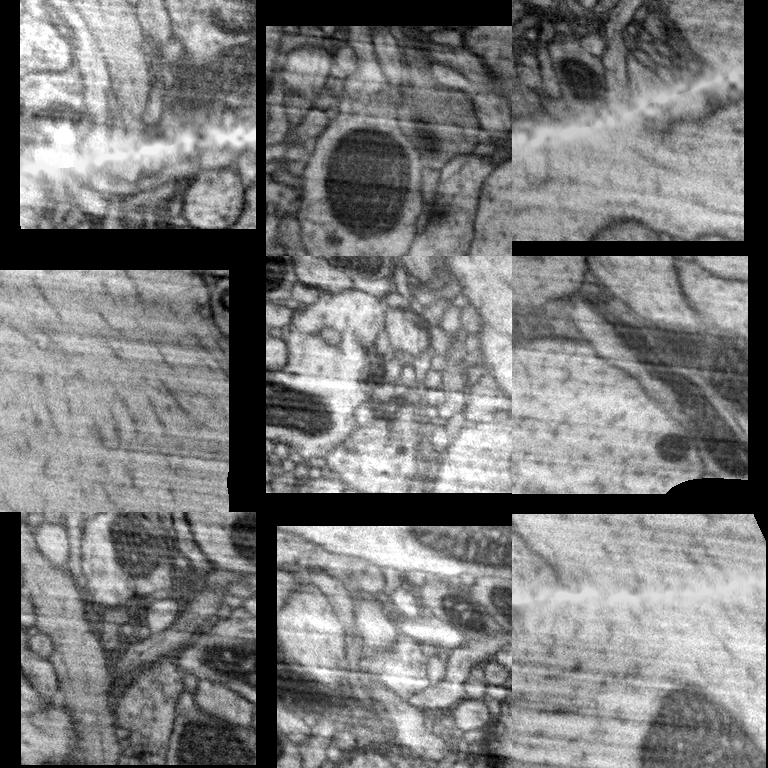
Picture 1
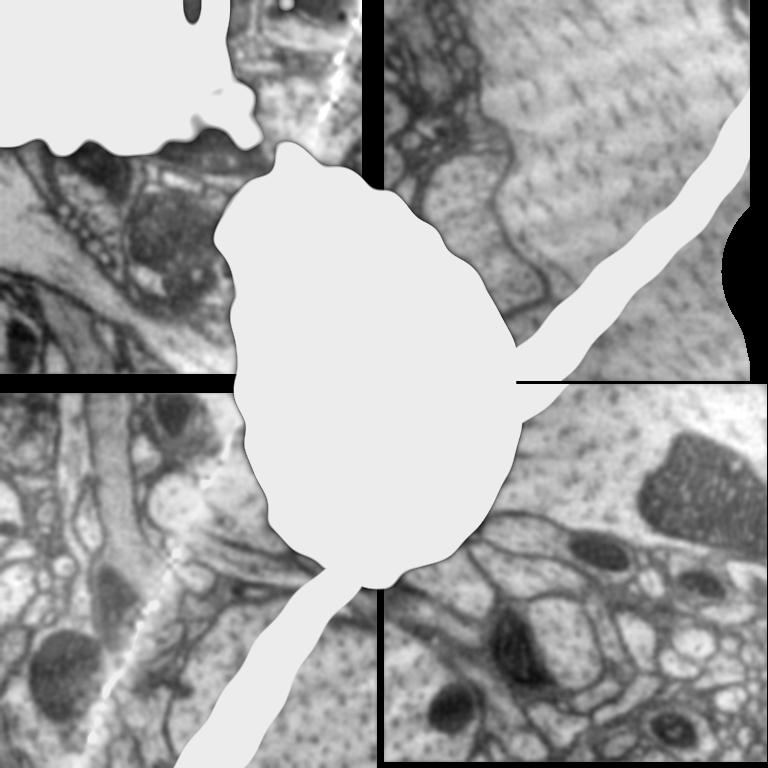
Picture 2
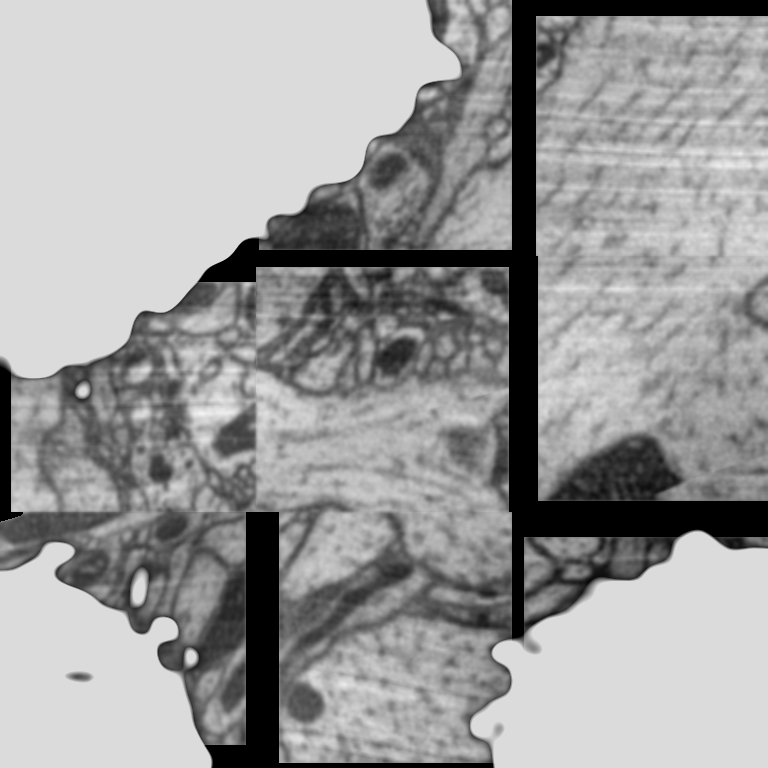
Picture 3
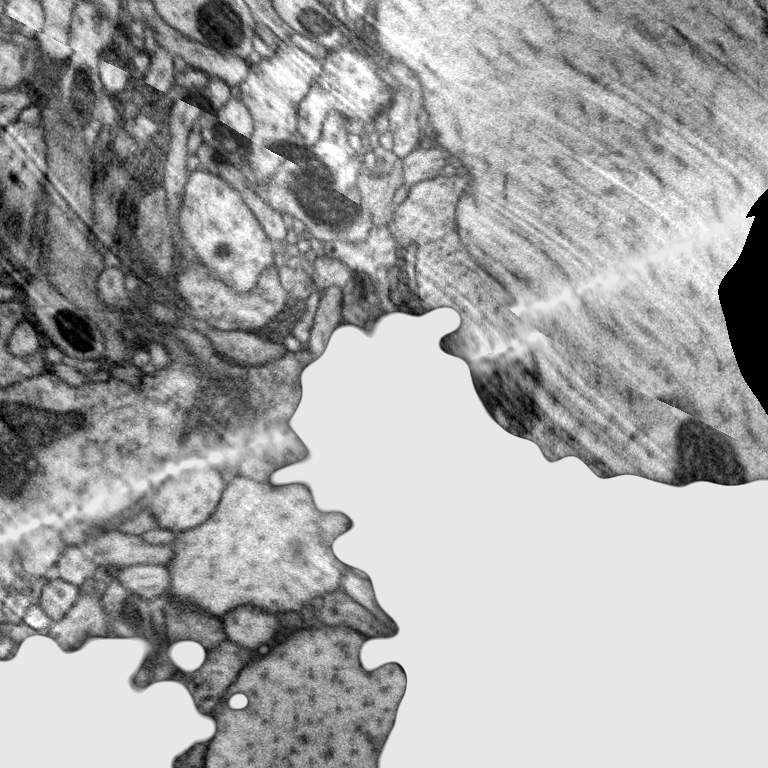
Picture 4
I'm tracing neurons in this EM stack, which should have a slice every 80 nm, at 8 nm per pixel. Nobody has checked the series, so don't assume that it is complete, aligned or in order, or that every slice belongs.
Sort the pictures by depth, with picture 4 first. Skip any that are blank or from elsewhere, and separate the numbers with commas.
4, 1, 3, 2

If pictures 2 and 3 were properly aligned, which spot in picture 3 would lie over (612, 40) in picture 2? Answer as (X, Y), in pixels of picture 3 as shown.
(665, 97)

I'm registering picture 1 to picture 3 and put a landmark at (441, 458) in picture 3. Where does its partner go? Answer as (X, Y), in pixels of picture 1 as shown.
(526, 160)

